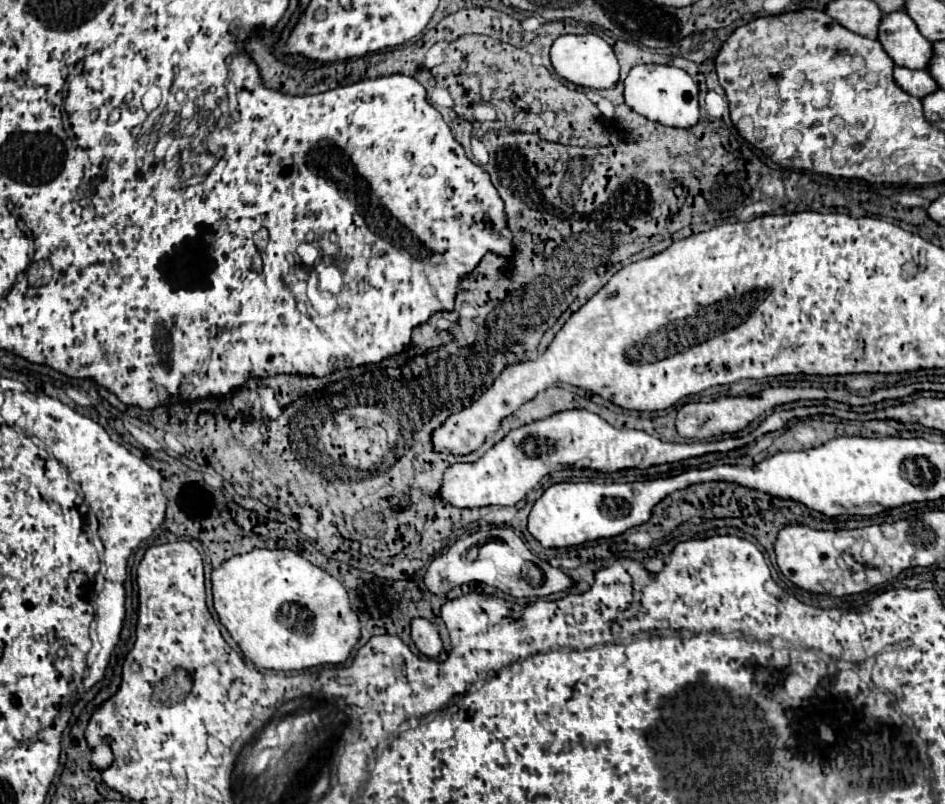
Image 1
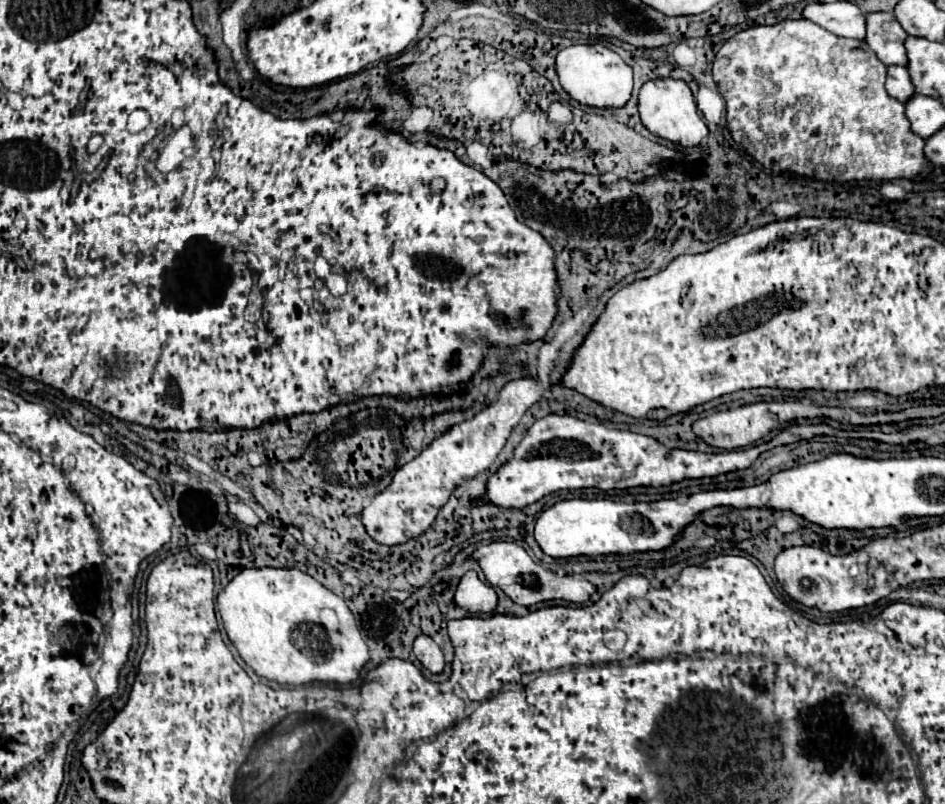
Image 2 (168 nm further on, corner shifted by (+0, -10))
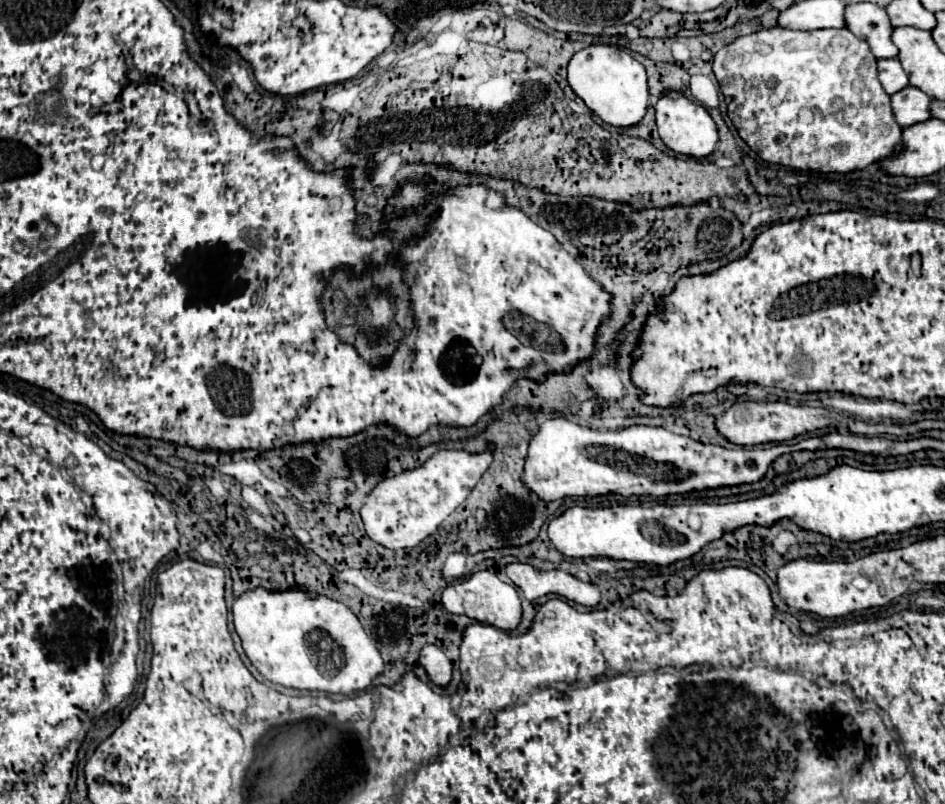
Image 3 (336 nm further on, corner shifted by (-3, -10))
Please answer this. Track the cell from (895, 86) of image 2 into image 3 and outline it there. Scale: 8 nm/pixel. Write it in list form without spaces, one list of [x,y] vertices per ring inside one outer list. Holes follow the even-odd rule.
[[[878,59],[878,79],[888,95],[898,93],[908,85],[908,75],[898,59]]]

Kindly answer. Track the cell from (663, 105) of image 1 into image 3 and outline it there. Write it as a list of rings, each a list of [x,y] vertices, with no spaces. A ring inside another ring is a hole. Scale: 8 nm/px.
[[[680,91],[664,93],[660,97],[660,101],[656,105],[656,125],[658,125],[658,133],[660,133],[662,141],[674,153],[682,153],[682,155],[700,159],[700,157],[708,157],[716,149],[718,129],[710,117],[710,113],[702,105],[696,105],[690,99],[686,99]]]

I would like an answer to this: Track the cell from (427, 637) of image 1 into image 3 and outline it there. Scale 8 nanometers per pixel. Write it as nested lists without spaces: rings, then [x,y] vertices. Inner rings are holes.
[[[426,645],[422,649],[422,653],[420,653],[420,665],[426,669],[428,677],[438,687],[446,687],[450,683],[450,679],[452,679],[452,663],[444,655],[444,651],[438,649],[436,645]]]

